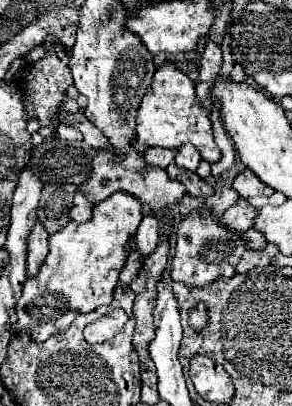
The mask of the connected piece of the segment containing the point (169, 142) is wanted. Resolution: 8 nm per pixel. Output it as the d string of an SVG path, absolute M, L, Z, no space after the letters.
M164 61L164 65L160 65L154 73L154 81L138 107L136 139L146 147L170 147L170 149L178 149L184 143L192 143L200 151L202 159L210 163L216 163L220 159L220 149L214 143L208 111L196 97L194 81L190 81L188 75L182 73L174 61Z

